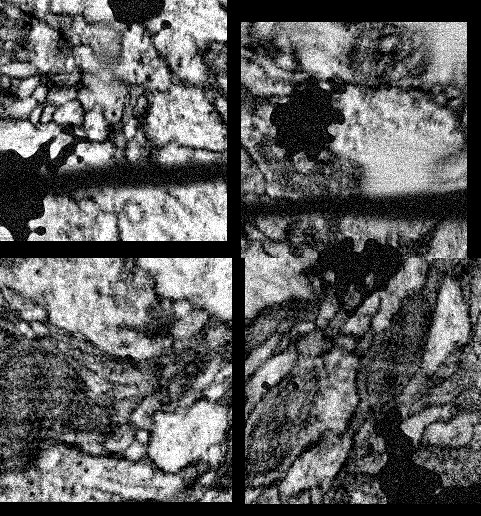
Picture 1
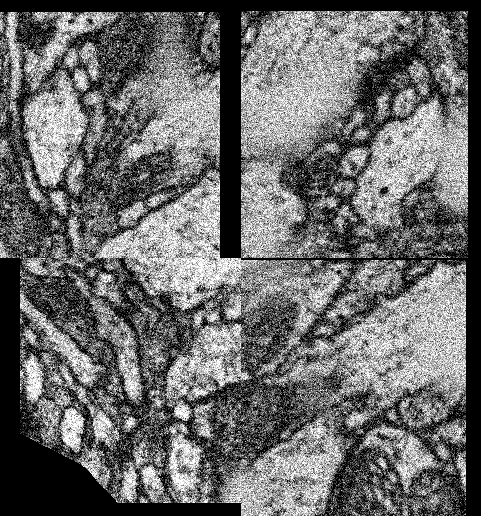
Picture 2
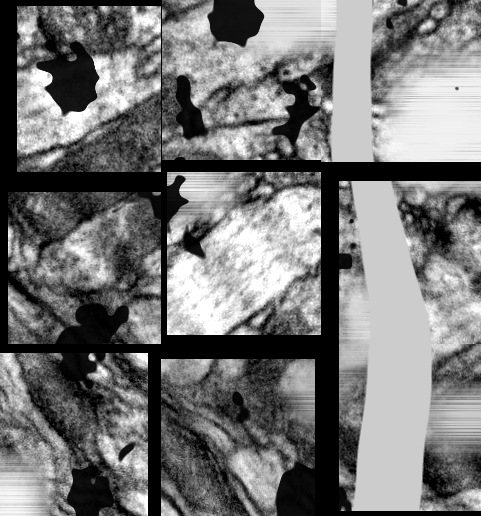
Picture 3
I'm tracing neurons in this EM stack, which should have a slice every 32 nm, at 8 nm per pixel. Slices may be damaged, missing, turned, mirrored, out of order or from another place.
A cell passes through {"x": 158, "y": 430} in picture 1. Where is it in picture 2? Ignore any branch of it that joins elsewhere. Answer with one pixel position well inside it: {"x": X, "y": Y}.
{"x": 54, "y": 131}

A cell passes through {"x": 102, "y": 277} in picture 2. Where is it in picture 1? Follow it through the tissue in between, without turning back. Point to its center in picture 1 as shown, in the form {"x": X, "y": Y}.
{"x": 358, "y": 325}

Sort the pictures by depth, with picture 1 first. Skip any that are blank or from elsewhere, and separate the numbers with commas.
1, 3, 2

